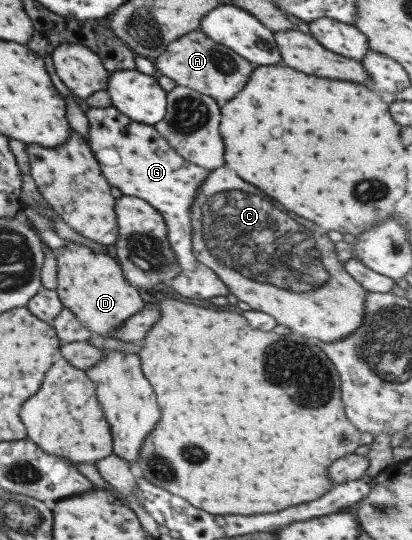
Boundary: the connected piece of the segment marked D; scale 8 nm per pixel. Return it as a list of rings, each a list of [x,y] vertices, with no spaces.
[[[68,241],[66,246],[54,250],[57,260],[57,296],[64,307],[69,308],[92,333],[111,337],[116,327],[123,325],[144,302],[138,289],[124,278],[119,261],[106,253],[94,252],[88,246]]]

